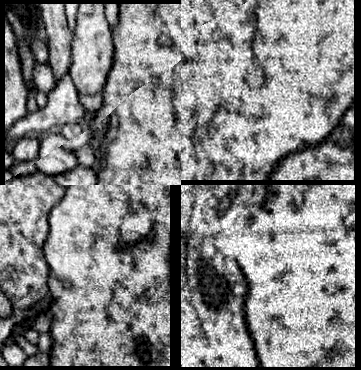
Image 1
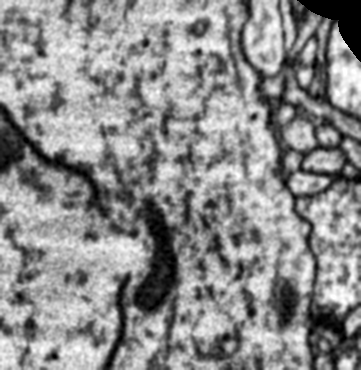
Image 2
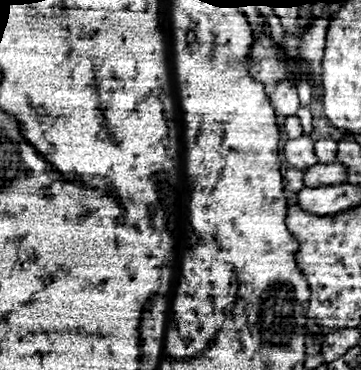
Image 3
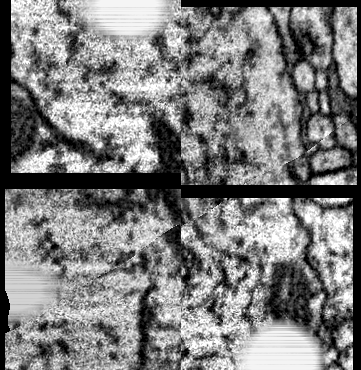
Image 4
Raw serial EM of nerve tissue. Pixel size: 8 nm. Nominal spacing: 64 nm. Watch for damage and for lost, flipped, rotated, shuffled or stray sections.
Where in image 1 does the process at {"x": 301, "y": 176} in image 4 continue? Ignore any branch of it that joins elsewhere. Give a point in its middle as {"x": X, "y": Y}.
{"x": 86, "y": 157}

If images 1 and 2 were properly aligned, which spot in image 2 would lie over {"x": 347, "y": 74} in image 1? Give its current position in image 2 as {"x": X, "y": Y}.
{"x": 15, "y": 88}

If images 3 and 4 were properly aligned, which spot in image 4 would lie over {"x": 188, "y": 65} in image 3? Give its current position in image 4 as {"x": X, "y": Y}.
{"x": 217, "y": 47}

